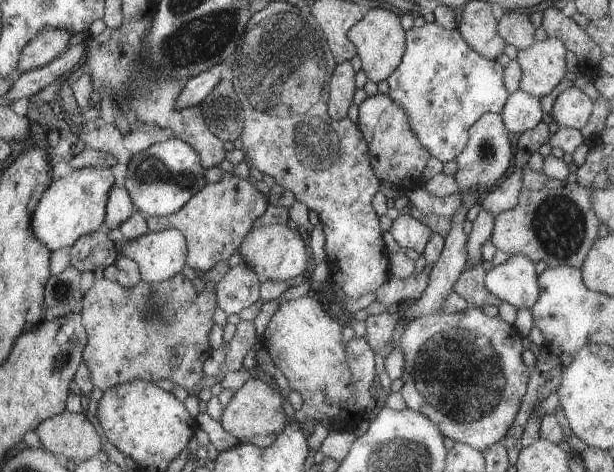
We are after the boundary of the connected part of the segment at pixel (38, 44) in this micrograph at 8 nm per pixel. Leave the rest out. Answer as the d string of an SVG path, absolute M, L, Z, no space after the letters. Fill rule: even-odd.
M47 28L37 33L20 53L20 73L42 68L64 54L72 33L66 29Z

